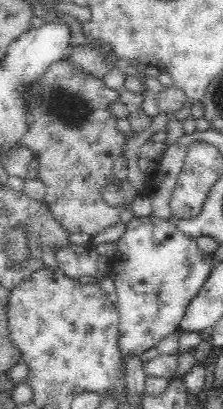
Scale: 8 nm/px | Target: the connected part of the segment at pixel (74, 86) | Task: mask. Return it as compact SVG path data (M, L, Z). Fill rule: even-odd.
M65 59L53 62L23 97L28 126L21 138L21 144L28 146L39 159L39 180L45 184L43 204L50 209L56 223L68 233L84 233L90 236L115 226L126 207L130 207L135 198L142 193L132 188L127 180L118 180L114 176L113 166L116 157L121 154L122 146L127 139L125 133L116 130L117 118L108 109L108 104L112 104L114 100L118 101L118 91L107 88L102 79L80 71ZM110 184L119 186L124 194L121 206L108 206L100 196L100 192Z

